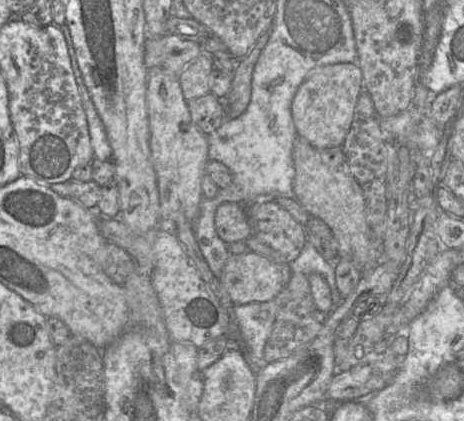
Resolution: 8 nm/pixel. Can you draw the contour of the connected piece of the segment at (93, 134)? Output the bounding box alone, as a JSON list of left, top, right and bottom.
[59,25,113,161]

